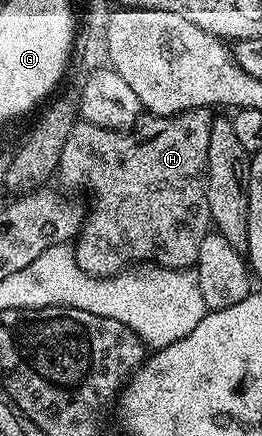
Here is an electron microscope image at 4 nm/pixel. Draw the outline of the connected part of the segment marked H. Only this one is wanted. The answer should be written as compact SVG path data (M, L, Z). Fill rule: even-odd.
M193 108L190 112L173 117L174 128L158 128L159 121L154 118L129 130L101 128L85 122L75 124L64 143L56 176L62 179L63 189L90 188L94 195L73 245L80 270L89 276L113 278L119 272L143 262L153 262L159 268L197 265L200 242L204 242L212 228L206 205L206 163L208 138L212 138L214 118L215 113L211 109Z

